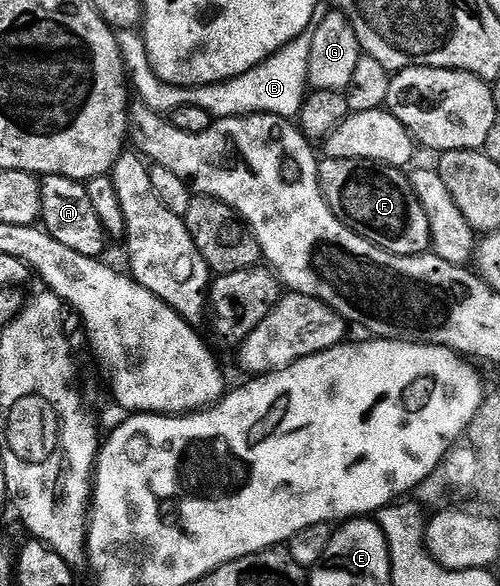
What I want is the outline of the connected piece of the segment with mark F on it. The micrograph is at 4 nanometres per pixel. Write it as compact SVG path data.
M326 157L318 164L318 179L328 205L360 237L393 255L419 254L422 243L432 242L428 213L403 168L360 158Z

